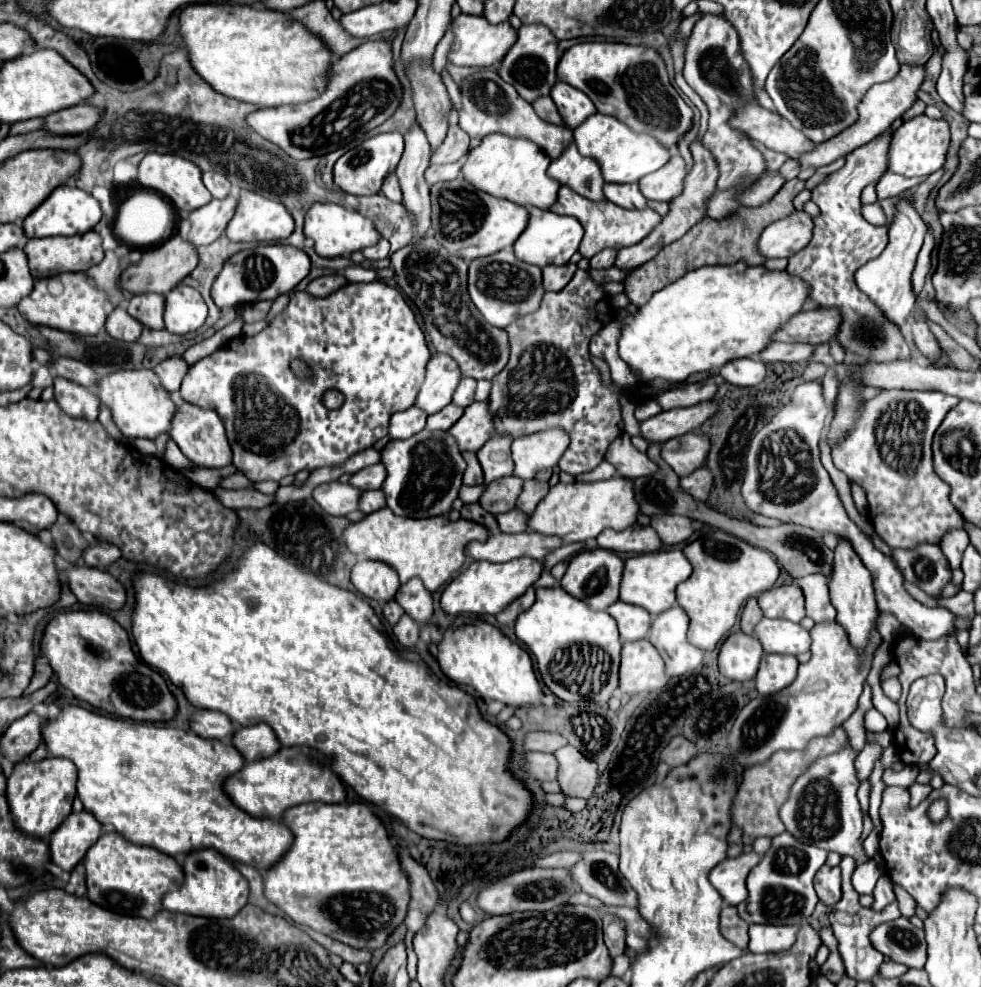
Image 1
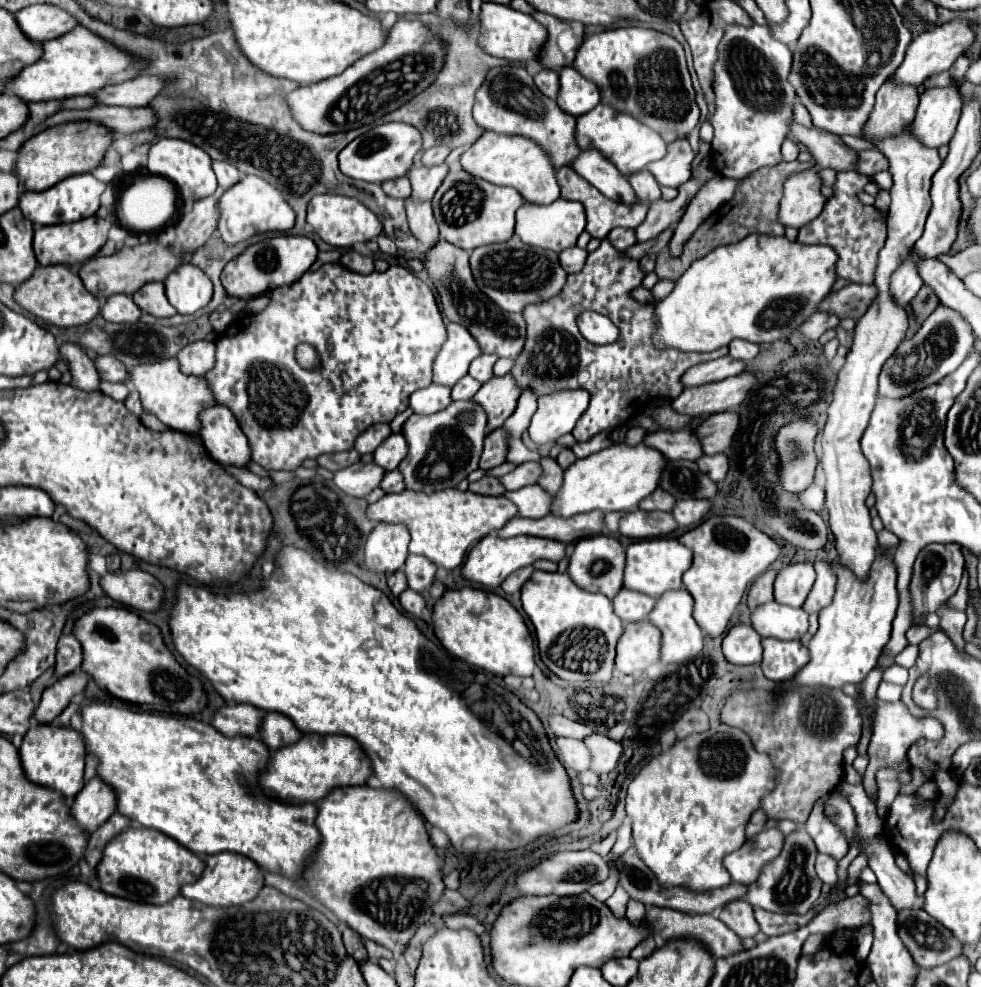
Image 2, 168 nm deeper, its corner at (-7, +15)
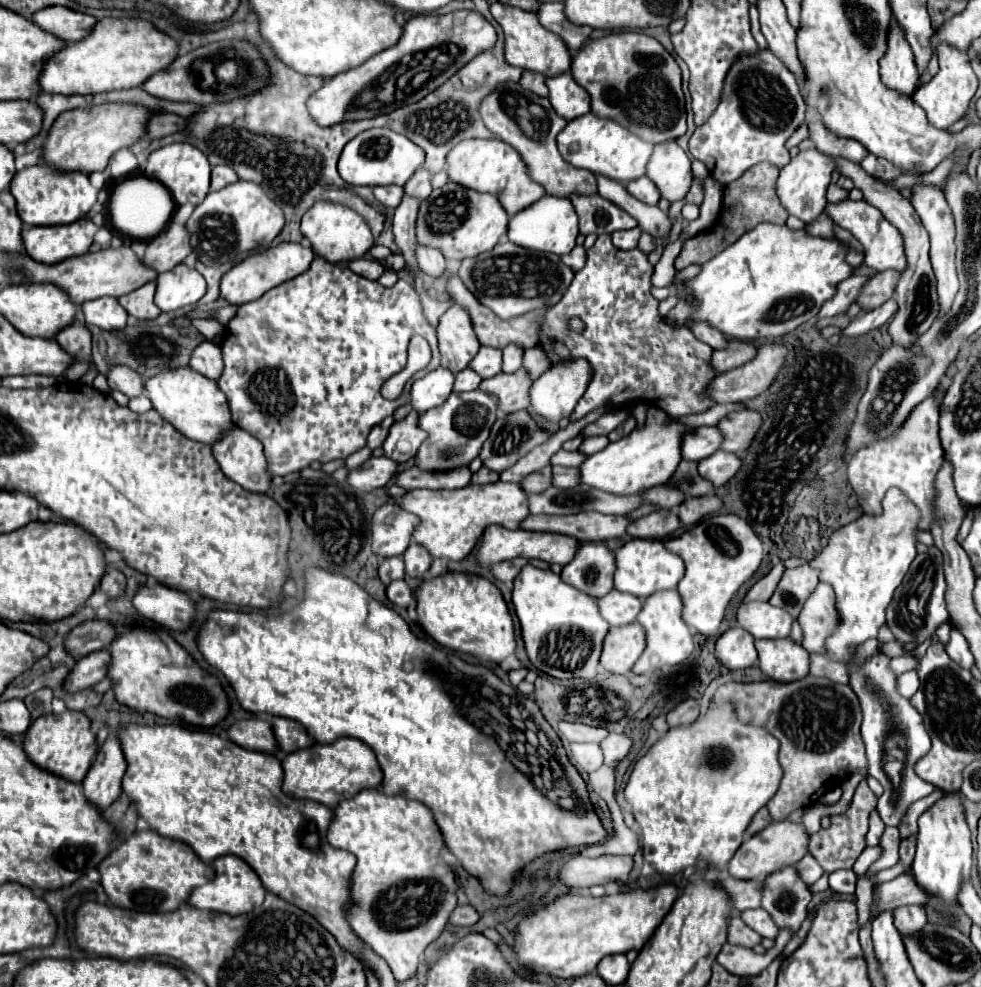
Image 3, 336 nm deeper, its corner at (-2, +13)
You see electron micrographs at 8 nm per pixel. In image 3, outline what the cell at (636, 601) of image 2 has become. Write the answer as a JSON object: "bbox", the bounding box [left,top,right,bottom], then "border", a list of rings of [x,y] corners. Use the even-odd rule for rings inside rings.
{"bbox":[598,590,642,626],"border":[[[612,590],[598,600],[598,608],[610,626],[624,626],[636,620],[638,612],[642,610],[642,600],[620,590]]]}

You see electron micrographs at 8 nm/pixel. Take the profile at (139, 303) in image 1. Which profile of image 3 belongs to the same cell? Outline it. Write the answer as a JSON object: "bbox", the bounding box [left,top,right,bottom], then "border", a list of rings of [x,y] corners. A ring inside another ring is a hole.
{"bbox":[118,282,160,320],"border":[[[148,282],[142,288],[118,298],[120,306],[124,306],[124,310],[130,316],[136,316],[140,320],[152,320],[160,314],[160,308],[154,304],[154,290],[156,290],[156,282]]]}

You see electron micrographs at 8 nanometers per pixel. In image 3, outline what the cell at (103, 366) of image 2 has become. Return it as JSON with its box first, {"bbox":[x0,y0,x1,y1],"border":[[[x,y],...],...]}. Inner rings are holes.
{"bbox":[108,366,144,398],"border":[[[112,366],[108,374],[108,384],[112,390],[120,390],[128,398],[144,394],[144,380],[138,372],[130,370],[128,366]]]}

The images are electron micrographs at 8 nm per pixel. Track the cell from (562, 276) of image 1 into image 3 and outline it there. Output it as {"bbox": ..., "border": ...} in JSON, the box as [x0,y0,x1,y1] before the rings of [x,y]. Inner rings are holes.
{"bbox":[564,246,586,272],"border":[[[576,246],[570,254],[564,256],[564,262],[566,262],[574,272],[582,270],[584,264],[586,264],[586,250],[584,250],[584,246]]]}

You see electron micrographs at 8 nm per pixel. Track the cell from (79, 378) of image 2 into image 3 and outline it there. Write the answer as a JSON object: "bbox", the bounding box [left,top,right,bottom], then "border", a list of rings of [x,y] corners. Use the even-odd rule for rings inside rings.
{"bbox":[56,318,92,362],"border":[[[74,318],[72,324],[68,324],[64,330],[56,334],[56,342],[72,354],[76,360],[84,362],[90,358],[90,348],[92,348],[92,334],[86,328],[86,324],[78,318]]]}

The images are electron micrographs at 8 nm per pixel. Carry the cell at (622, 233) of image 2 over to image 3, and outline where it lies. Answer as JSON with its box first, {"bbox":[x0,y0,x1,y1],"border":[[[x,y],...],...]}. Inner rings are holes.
{"bbox":[612,226,642,250],"border":[[[638,226],[630,228],[630,230],[620,230],[620,232],[612,234],[612,242],[620,250],[632,250],[632,248],[636,248],[640,234],[642,234],[642,230]]]}

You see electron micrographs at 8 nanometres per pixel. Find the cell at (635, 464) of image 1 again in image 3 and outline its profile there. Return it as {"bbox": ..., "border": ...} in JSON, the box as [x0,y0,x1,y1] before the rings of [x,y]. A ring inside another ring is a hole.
{"bbox":[682,426,724,460],"border":[[[700,426],[694,434],[688,434],[682,442],[684,460],[702,460],[714,454],[724,440],[724,434],[716,426]]]}

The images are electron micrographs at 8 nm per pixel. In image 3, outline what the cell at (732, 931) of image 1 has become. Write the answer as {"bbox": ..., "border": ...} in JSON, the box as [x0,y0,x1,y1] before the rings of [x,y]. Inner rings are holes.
{"bbox":[728,914,762,948],"border":[[[736,914],[730,918],[728,924],[728,942],[736,944],[736,946],[744,946],[744,948],[754,948],[756,944],[762,942],[762,936],[758,932],[754,932],[752,928],[748,928]]]}

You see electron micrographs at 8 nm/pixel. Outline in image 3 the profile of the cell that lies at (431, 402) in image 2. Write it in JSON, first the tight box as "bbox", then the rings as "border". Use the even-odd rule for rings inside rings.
{"bbox":[412,368,454,410],"border":[[[436,368],[428,376],[420,378],[412,386],[412,408],[414,410],[430,410],[440,406],[452,392],[454,374],[446,368]]]}

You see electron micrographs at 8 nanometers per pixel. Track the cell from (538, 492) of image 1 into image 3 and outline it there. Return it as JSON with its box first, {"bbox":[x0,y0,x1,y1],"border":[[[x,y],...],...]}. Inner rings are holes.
{"bbox":[552,466,580,488],"border":[[[552,466],[552,484],[558,488],[572,488],[580,484],[580,470],[578,468],[564,468],[564,466]]]}

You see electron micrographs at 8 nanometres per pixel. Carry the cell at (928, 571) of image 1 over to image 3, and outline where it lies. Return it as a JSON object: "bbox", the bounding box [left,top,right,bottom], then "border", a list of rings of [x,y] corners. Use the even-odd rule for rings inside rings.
{"bbox":[886,546,948,644],"border":[[[930,546],[926,554],[918,554],[904,578],[904,584],[898,586],[890,606],[886,608],[886,624],[892,630],[894,638],[902,644],[914,642],[922,644],[924,640],[932,638],[936,634],[936,628],[944,622],[948,622],[948,610],[946,610],[946,580],[942,572],[942,554],[936,550],[936,546]]]}

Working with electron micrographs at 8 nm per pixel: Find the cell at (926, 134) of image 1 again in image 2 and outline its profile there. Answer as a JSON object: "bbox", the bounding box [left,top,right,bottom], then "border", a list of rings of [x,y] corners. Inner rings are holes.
{"bbox":[911,86,963,148],"border":[[[955,86],[925,90],[911,124],[911,134],[927,148],[941,148],[949,144],[961,106],[963,102]]]}

